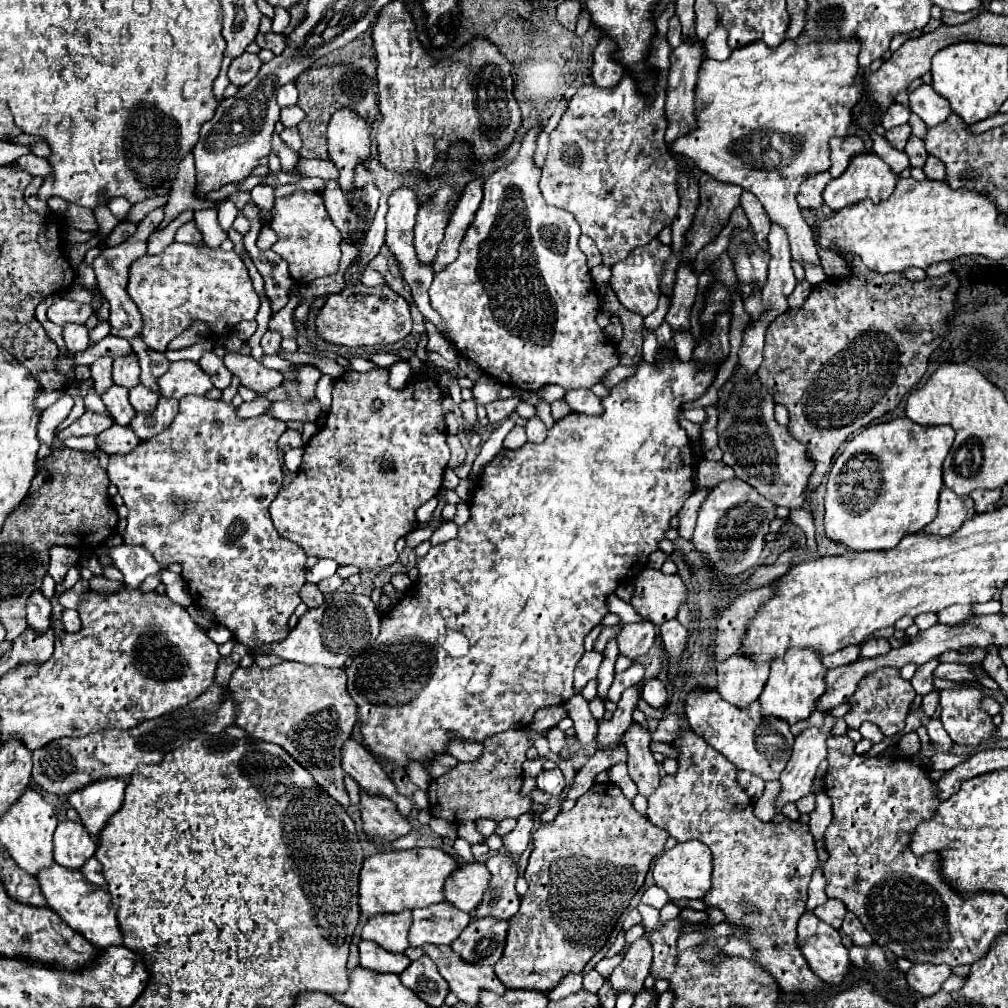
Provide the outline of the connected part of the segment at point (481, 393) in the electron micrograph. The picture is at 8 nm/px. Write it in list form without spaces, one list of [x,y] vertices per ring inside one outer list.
[[[484,373],[473,387],[473,397],[479,405],[487,405],[487,403],[499,399],[501,389],[503,389],[503,385],[495,377]]]

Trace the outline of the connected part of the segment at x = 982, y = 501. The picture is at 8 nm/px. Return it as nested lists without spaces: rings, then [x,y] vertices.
[[[981,489],[981,491],[973,491],[971,499],[975,501],[975,511],[983,513],[987,509],[991,509],[1001,497],[1001,489]]]

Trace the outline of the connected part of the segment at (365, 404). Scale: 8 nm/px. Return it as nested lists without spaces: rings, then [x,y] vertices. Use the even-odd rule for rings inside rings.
[[[373,367],[365,373],[345,371],[335,379],[333,405],[327,413],[327,423],[309,439],[295,481],[275,497],[269,509],[279,535],[303,547],[307,555],[329,557],[335,559],[337,565],[383,569],[395,563],[397,539],[417,527],[415,511],[441,491],[443,473],[451,457],[443,397],[437,379],[419,373],[411,375],[403,389],[391,389],[389,367]],[[373,399],[381,399],[383,407],[379,411],[373,411]]]

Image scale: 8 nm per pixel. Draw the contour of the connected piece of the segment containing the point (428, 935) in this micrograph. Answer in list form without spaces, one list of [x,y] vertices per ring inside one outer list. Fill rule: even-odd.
[[[449,901],[413,909],[413,925],[409,931],[411,947],[421,947],[423,943],[451,945],[469,921],[471,915],[449,905]]]

